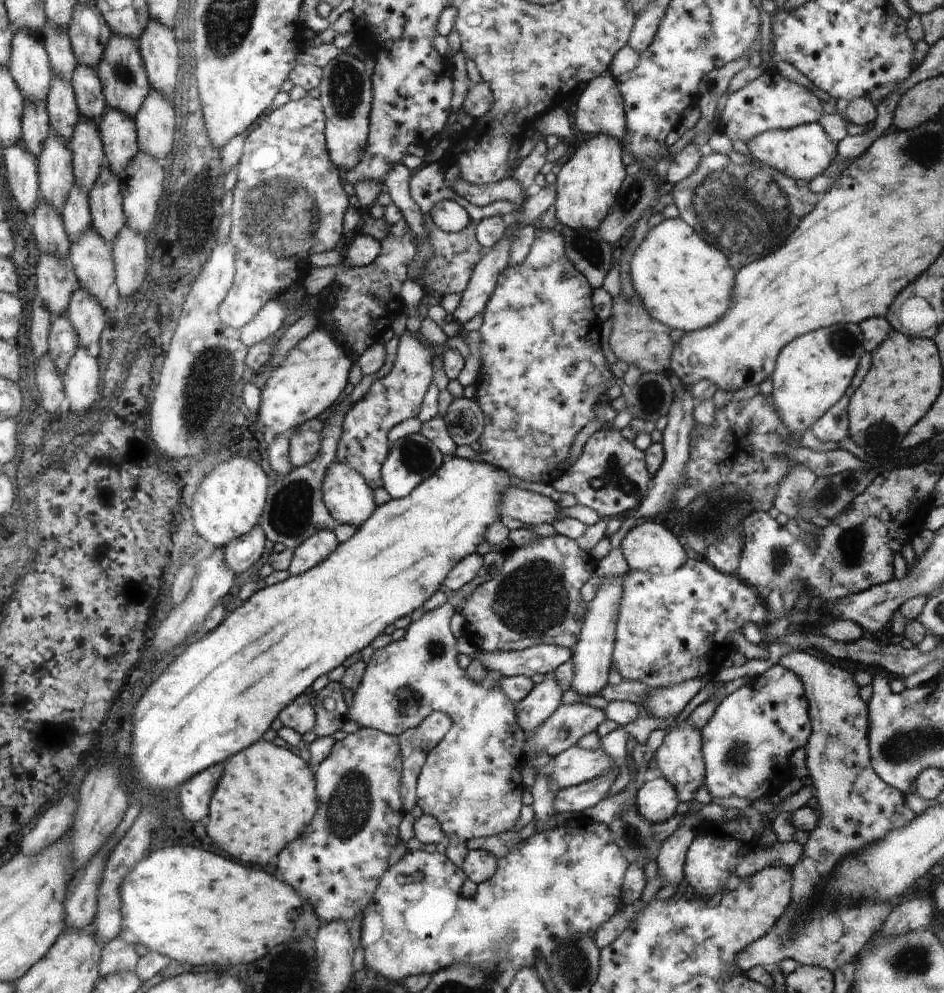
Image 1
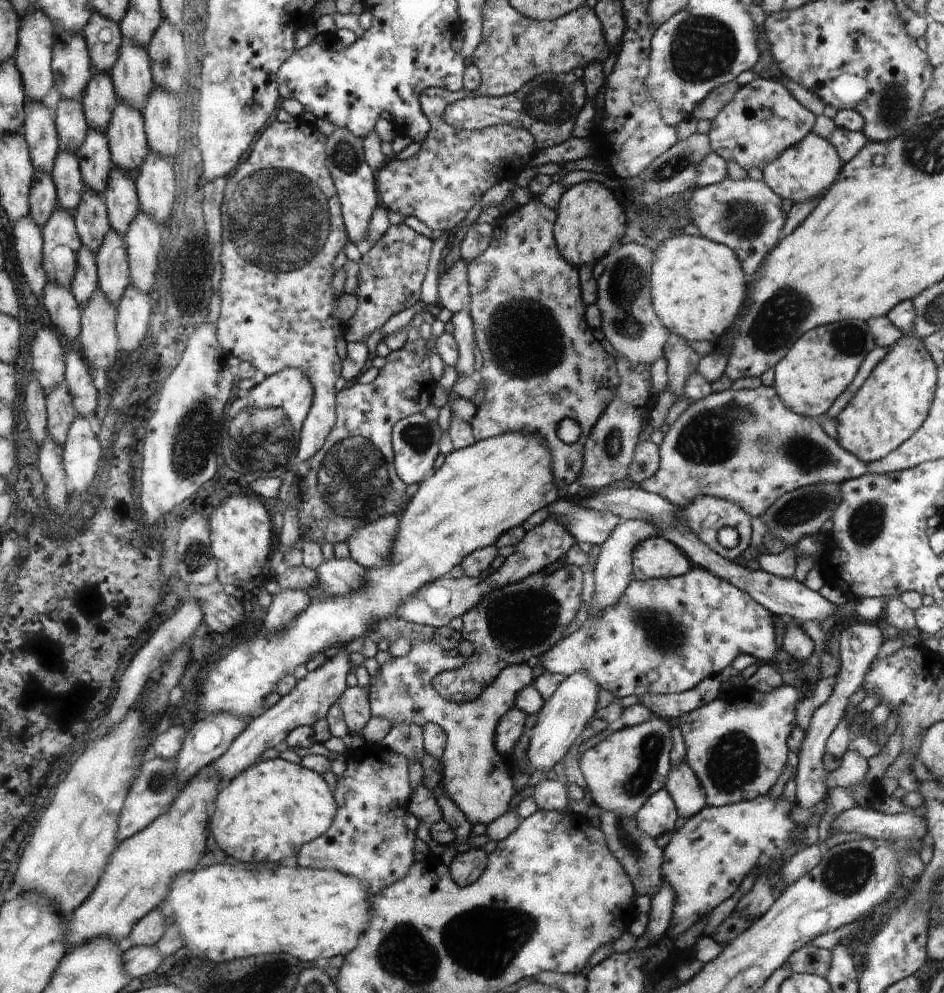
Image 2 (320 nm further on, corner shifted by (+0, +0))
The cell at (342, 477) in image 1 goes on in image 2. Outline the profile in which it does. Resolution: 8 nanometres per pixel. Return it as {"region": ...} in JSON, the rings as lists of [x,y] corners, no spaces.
{"region":[[[385,515],[367,524],[346,541],[350,558],[365,569],[379,569],[391,560],[395,536],[399,529],[396,515]]]}

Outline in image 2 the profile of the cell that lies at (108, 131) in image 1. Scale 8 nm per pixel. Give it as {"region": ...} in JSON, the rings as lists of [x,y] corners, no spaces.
{"region":[[[113,168],[104,201],[109,213],[109,224],[114,233],[124,238],[140,212],[140,197],[129,173]]]}

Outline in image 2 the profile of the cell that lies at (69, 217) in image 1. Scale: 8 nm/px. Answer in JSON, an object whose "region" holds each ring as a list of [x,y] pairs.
{"region":[[[82,245],[78,254],[78,272],[70,286],[71,293],[80,306],[86,306],[98,290],[98,275],[95,254]]]}

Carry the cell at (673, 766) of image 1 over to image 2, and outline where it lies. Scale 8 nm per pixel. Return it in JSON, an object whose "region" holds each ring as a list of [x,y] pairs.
{"region":[[[684,760],[668,774],[665,789],[674,801],[680,818],[692,818],[702,808],[702,785],[697,773]]]}

